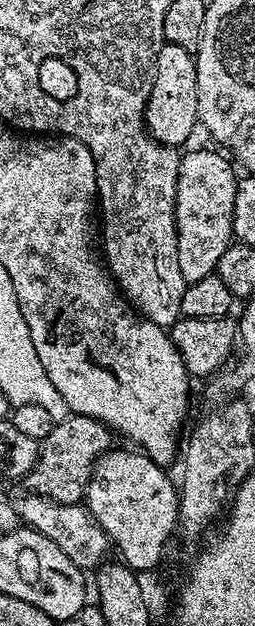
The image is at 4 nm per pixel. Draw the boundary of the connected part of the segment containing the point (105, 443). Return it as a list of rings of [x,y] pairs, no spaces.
[[[73,412],[67,413],[62,422],[55,422],[52,432],[41,439],[38,459],[24,479],[25,489],[36,496],[44,496],[59,504],[79,505],[86,497],[86,489],[98,457],[112,448],[112,431],[100,420]]]

